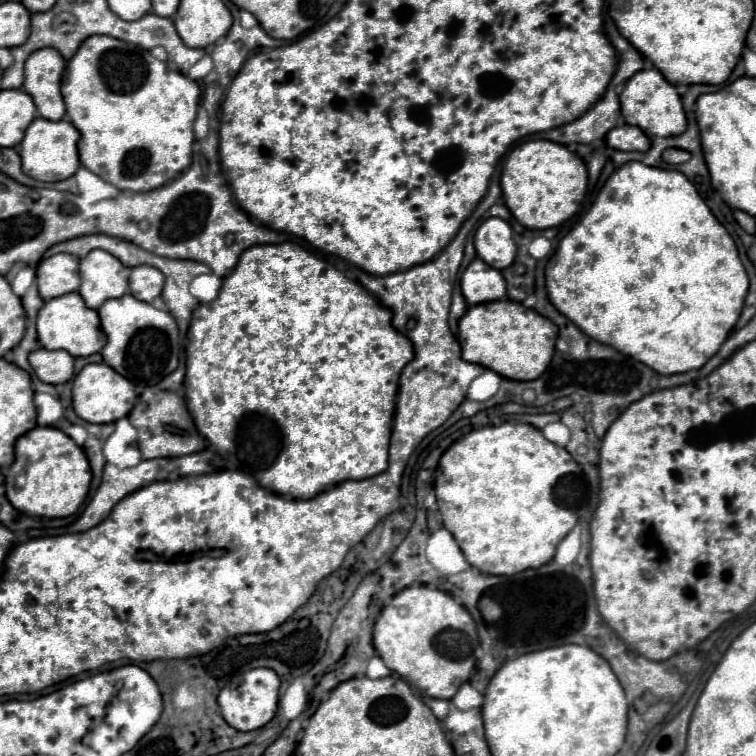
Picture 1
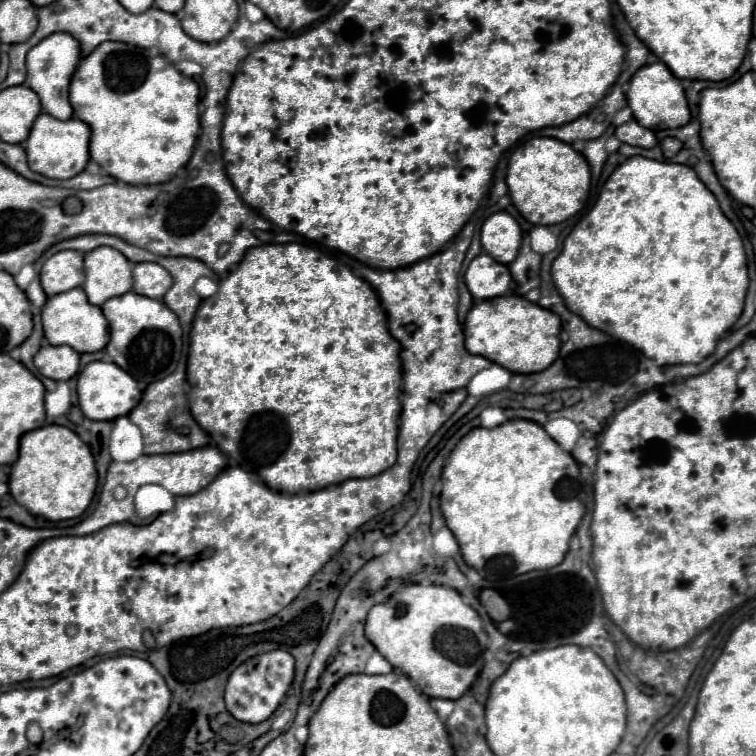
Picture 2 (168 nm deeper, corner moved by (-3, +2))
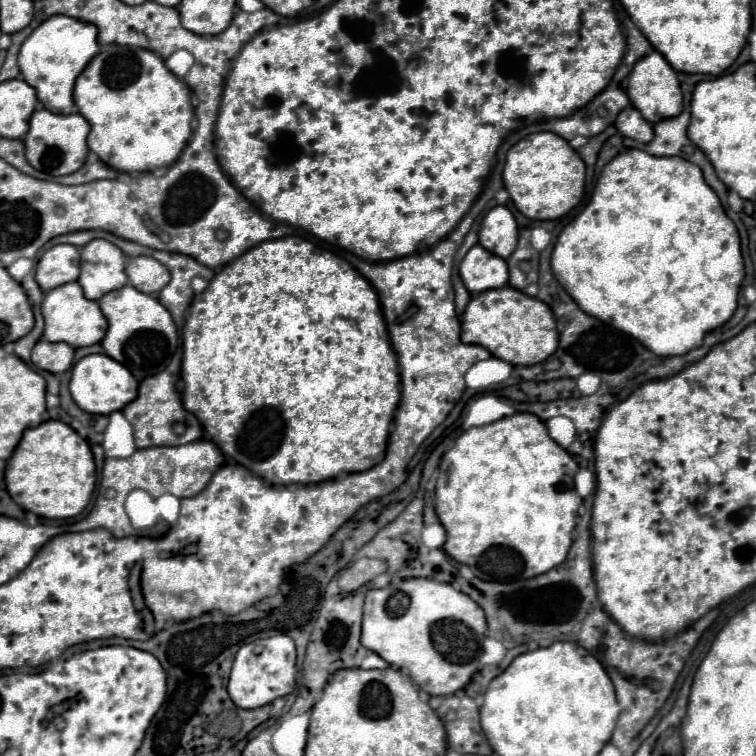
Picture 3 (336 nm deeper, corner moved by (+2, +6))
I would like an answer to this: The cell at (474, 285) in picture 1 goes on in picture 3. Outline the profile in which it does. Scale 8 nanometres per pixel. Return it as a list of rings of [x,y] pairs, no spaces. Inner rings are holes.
[[[475,245],[459,265],[459,275],[471,293],[497,289],[507,285],[507,263],[491,251]]]

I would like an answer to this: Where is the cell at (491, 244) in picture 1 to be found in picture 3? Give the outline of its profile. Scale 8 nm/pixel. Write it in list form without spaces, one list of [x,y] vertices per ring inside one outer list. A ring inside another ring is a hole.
[[[497,205],[485,215],[479,229],[479,245],[503,259],[513,253],[517,245],[517,223],[507,207]]]

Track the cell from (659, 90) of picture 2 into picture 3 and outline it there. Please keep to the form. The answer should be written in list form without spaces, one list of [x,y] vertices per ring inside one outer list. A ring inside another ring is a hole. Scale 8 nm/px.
[[[651,51],[635,63],[635,67],[631,69],[629,79],[627,79],[627,95],[631,99],[631,105],[649,123],[659,123],[663,119],[671,119],[681,113],[683,95],[681,95],[681,87],[677,81],[677,73],[663,59],[663,55],[659,55],[659,51]]]

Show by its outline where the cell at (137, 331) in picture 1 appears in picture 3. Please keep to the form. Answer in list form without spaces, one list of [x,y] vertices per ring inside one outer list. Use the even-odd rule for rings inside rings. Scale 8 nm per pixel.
[[[125,285],[119,291],[111,291],[99,299],[99,307],[109,321],[109,329],[101,347],[105,353],[125,365],[137,381],[155,375],[167,367],[167,361],[177,349],[177,327],[169,311],[151,295],[135,291],[135,287]]]

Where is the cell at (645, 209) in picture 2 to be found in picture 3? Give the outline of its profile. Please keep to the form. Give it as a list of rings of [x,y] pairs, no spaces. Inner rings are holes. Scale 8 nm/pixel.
[[[627,149],[603,167],[587,207],[561,231],[551,271],[581,311],[631,335],[661,357],[701,347],[705,333],[729,321],[745,277],[737,227],[703,181],[701,169],[683,157],[653,157],[639,149]]]

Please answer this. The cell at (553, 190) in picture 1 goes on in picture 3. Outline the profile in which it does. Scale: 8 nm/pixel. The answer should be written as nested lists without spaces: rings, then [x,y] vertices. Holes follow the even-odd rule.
[[[549,131],[531,133],[509,149],[503,169],[503,183],[515,207],[525,217],[535,221],[559,219],[577,207],[583,197],[585,163],[563,137]]]

